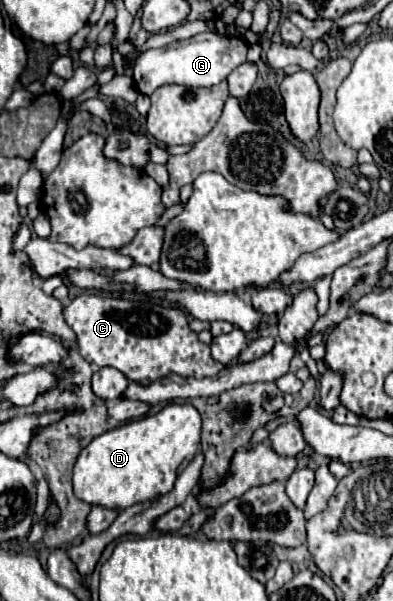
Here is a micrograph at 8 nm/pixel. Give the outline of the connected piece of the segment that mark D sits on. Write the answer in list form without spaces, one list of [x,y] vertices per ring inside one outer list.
[[[167,404],[157,414],[117,426],[85,446],[73,468],[75,496],[89,504],[129,508],[167,494],[199,450],[201,416],[191,404]]]

